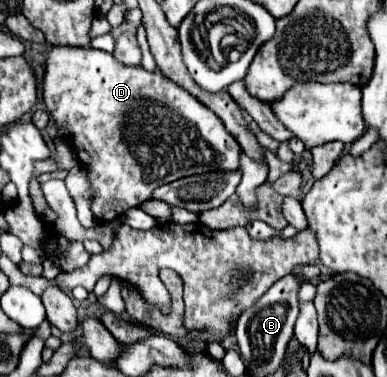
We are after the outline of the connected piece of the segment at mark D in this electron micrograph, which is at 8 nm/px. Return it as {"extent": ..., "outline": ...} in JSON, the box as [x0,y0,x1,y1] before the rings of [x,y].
{"extent":[44,46,242,222],"outline":[[[66,46],[48,50],[44,102],[56,126],[68,128],[68,138],[74,144],[72,148],[88,170],[88,180],[94,188],[92,212],[100,222],[120,220],[126,210],[138,208],[144,200],[150,200],[158,186],[178,178],[216,170],[240,170],[242,148],[210,108],[160,72],[148,72],[142,66],[122,66],[108,52]]]}

